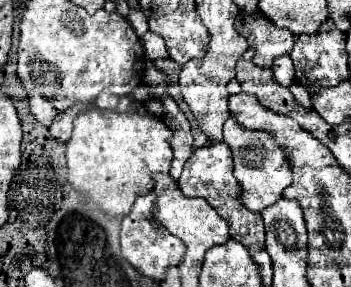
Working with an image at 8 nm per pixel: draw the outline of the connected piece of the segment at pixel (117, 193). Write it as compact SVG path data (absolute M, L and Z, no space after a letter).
M142 104L130 106L126 112L106 112L100 108L80 114L74 120L70 142L66 144L68 184L94 202L108 216L124 216L138 196L152 190L152 174L168 172L172 148L168 144L170 130L160 118L148 118Z

